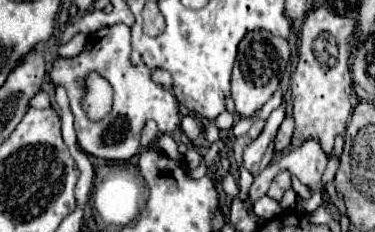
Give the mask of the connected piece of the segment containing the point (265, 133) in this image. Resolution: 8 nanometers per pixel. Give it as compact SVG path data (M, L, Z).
M282 104L278 110L272 112L272 116L266 120L266 126L262 130L262 134L244 150L242 154L242 166L252 174L258 176L274 158L274 138L276 138L276 130L282 124L286 116L286 106Z

